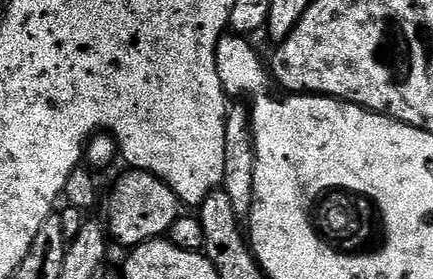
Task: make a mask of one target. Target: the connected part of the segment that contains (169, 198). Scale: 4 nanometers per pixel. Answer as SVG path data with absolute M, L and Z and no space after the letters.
M131 169L111 189L111 194L106 194L107 221L105 228L110 240L119 245L134 247L143 245L147 241L163 239L170 234L173 223L181 215L181 202L176 193L161 179L152 173L140 169Z

